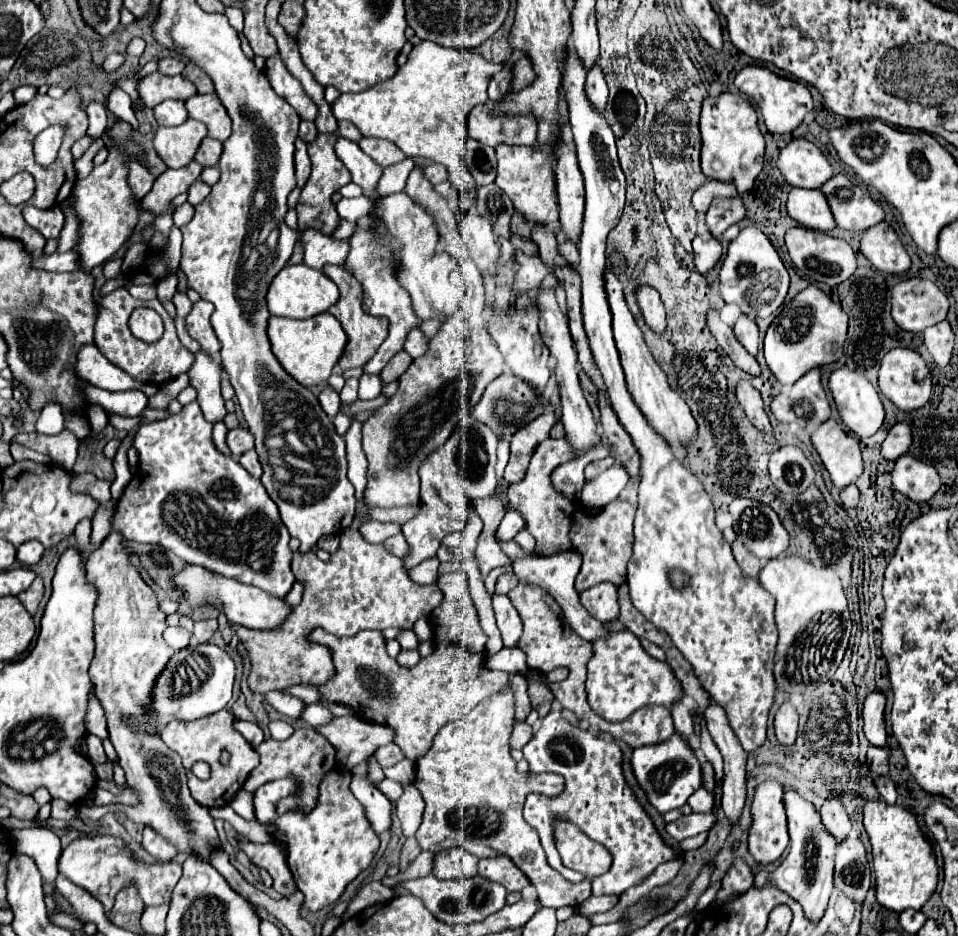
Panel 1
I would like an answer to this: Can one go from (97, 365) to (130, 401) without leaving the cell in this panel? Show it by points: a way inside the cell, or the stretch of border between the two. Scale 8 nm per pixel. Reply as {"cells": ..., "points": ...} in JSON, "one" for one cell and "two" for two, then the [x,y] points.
{"cells":"two","points":[[89,386],[100,387],[101,389],[112,392],[136,390],[136,392],[143,392],[148,398]]}

